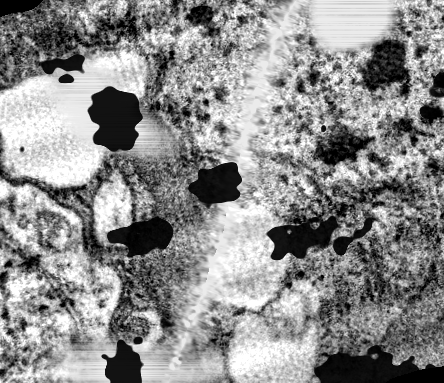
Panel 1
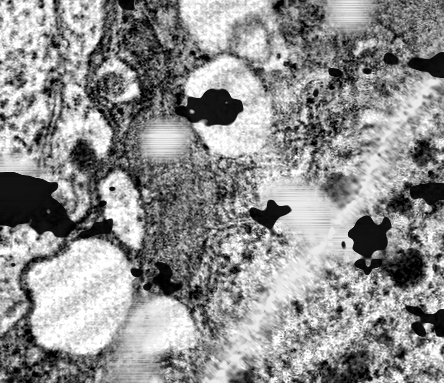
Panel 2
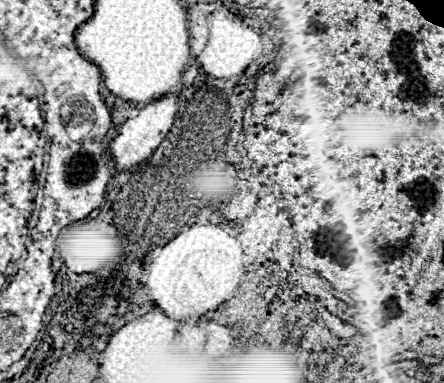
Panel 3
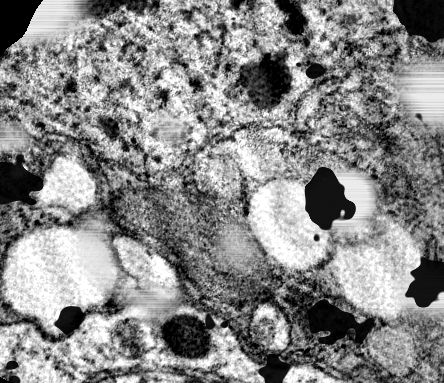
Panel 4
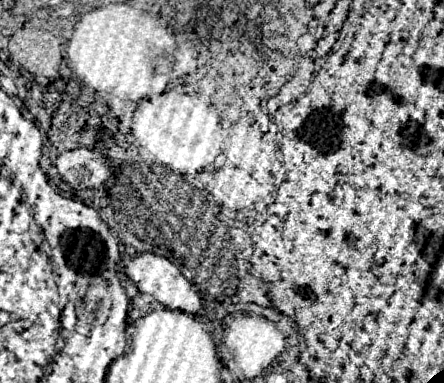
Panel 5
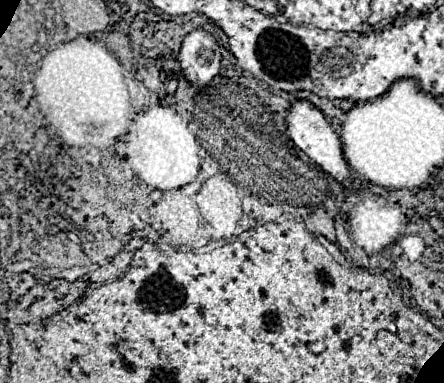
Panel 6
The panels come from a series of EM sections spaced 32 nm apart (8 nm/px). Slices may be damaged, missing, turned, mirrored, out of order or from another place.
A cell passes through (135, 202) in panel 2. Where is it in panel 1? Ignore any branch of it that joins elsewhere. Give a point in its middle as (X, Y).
(112, 205)

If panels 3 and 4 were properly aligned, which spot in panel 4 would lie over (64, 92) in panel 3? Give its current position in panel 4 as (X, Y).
(108, 350)

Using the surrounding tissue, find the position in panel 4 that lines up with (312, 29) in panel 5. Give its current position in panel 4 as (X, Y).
(367, 74)

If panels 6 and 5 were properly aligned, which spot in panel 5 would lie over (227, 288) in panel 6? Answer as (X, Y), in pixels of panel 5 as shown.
(317, 196)

